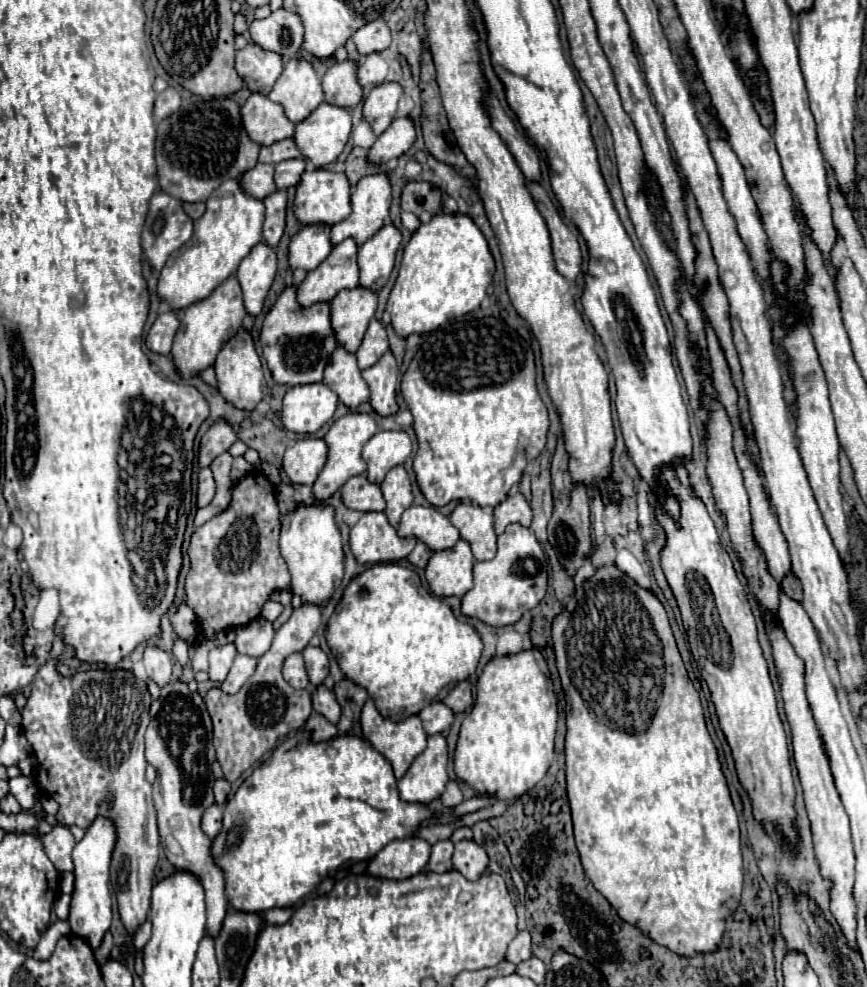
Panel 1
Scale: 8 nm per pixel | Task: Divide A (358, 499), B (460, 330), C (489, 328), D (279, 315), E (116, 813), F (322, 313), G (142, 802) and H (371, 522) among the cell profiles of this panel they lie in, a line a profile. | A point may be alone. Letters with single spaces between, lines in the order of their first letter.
A
B C
D F
E G
H

